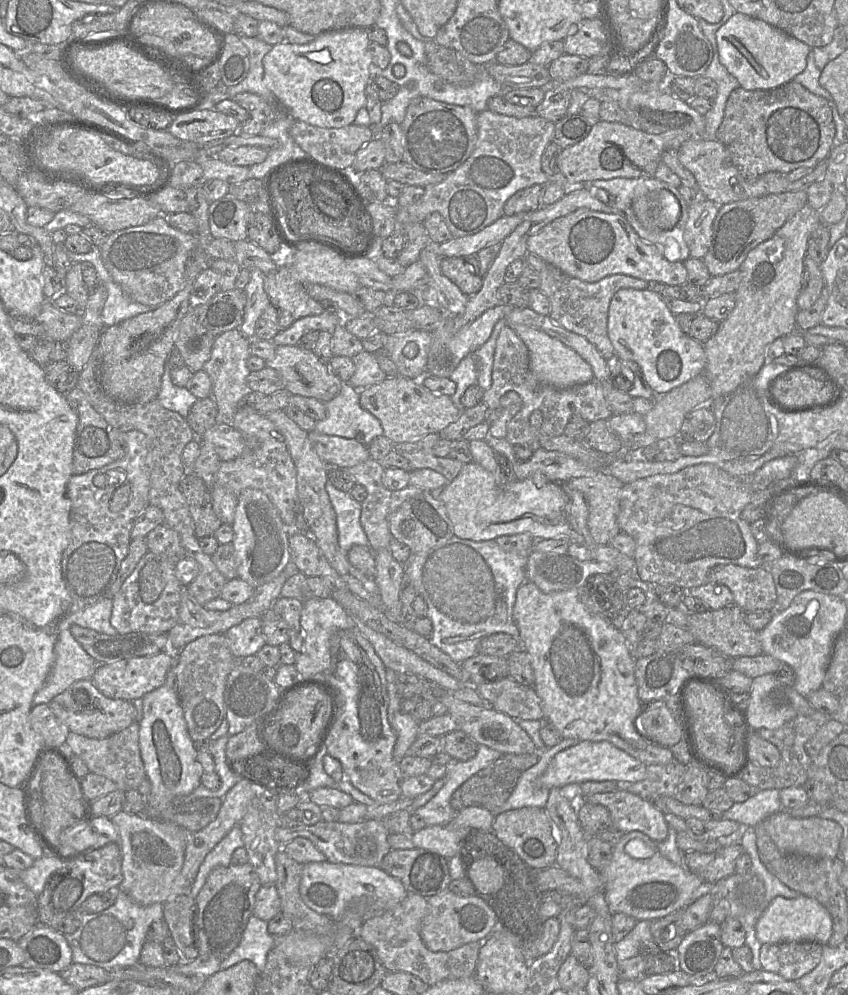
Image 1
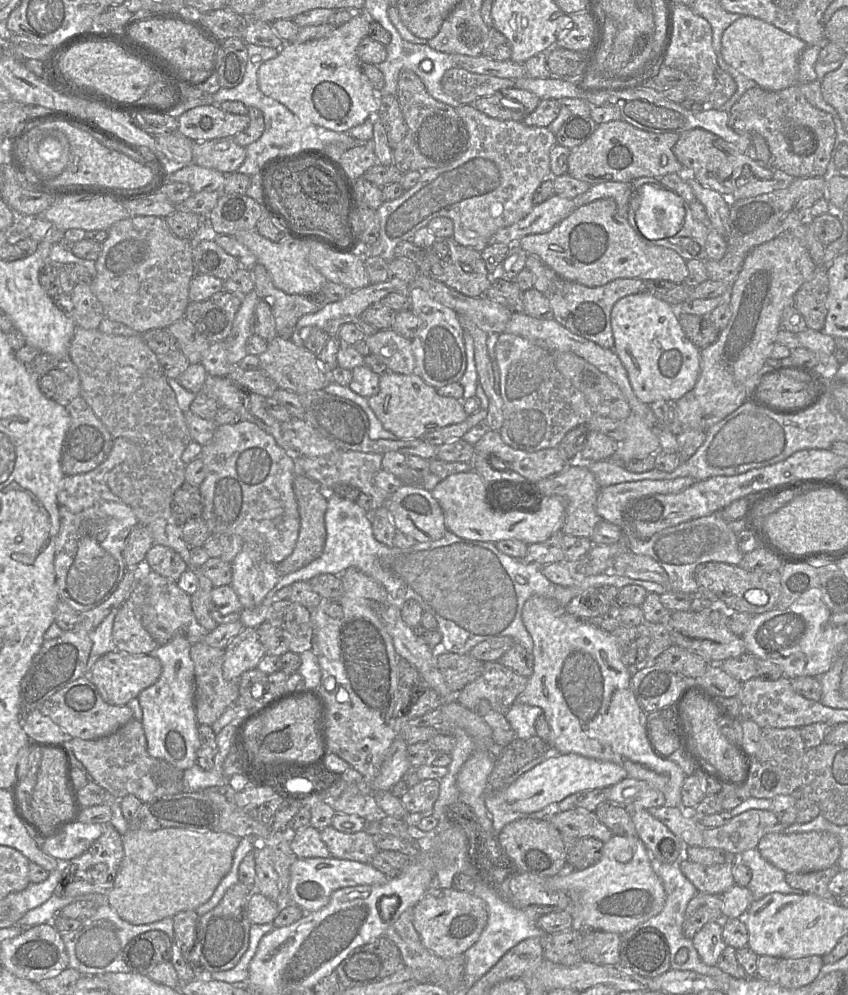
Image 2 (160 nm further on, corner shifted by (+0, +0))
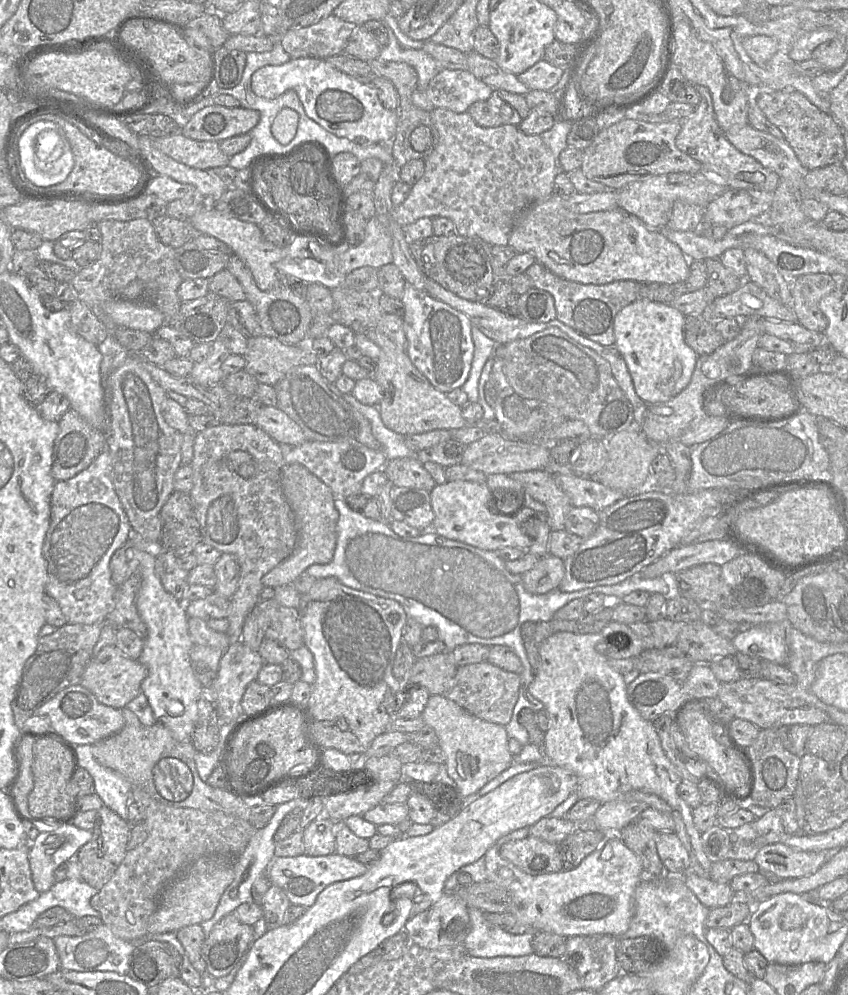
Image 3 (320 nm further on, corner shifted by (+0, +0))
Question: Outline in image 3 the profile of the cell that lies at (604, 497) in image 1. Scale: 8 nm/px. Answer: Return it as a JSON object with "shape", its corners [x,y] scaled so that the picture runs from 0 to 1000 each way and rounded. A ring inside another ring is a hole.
{"shape":[[[647,473],[606,474],[601,478],[612,484],[629,502],[644,509],[645,526],[650,533],[666,532],[666,521],[676,508]]]}

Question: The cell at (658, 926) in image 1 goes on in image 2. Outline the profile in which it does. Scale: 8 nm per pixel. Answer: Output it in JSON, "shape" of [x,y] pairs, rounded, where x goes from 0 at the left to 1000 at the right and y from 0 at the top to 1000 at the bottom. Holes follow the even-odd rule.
{"shape":[[[823,896],[811,908],[807,926],[805,939],[817,944],[831,929],[840,926],[851,926],[853,906],[850,901]]]}

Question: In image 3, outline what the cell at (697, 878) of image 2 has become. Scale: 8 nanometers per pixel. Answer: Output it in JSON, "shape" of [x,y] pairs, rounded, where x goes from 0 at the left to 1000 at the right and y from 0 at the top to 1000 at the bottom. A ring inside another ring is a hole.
{"shape":[[[816,875],[808,878],[808,887],[836,914],[853,912],[868,905],[868,897],[861,887],[848,887],[838,882],[829,882]]]}

